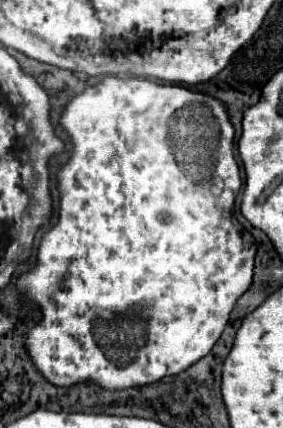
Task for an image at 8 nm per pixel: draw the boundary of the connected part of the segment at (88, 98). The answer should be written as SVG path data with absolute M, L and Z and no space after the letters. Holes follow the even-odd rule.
M106 76L102 82L86 88L86 92L74 96L60 114L60 126L70 136L72 156L58 168L58 220L42 236L38 246L36 266L16 280L16 290L26 292L26 298L40 310L40 322L24 334L24 350L28 352L34 368L54 386L70 388L80 382L92 382L102 390L126 390L144 384L158 382L166 376L176 376L204 358L222 330L228 324L228 316L236 300L250 288L256 240L234 216L234 200L240 192L240 168L234 160L234 126L222 100L188 90L178 84L156 84L144 78L118 78ZM182 158L182 168L176 162Z

